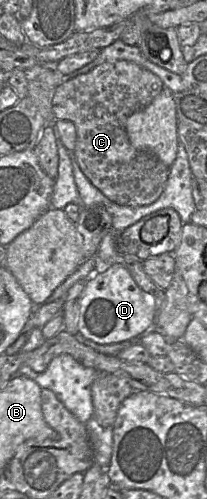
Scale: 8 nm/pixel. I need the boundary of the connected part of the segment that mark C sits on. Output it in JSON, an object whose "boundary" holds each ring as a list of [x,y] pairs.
{"boundary":[[[118,60],[102,63],[86,74],[63,82],[54,92],[52,107],[55,119],[69,120],[76,127],[74,155],[80,169],[97,189],[118,205],[130,207],[150,205],[164,191],[170,167],[154,153],[135,148],[126,133],[127,119],[149,105],[164,87],[162,80],[151,71],[133,62]]]}

